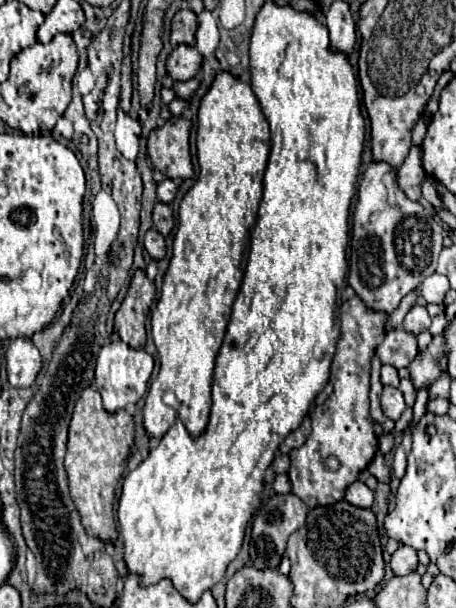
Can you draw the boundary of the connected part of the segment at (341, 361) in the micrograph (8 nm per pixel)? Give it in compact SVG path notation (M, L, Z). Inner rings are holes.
M358 296L344 302L340 308L340 338L338 338L336 354L334 354L334 360L330 366L330 382L334 384L334 392L330 394L330 398L322 406L316 406L310 412L312 432L300 448L294 448L290 452L288 478L292 482L292 494L296 494L308 508L330 506L334 502L340 502L344 498L346 488L358 480L360 472L370 464L370 460L374 458L374 454L378 450L378 438L372 428L374 420L370 416L368 390L370 390L370 356L374 354L380 340L384 340L384 324L386 324L384 312L368 312L368 308L364 308L364 302ZM328 456L338 458L338 462L340 462L338 470L332 472L326 468L324 462Z

